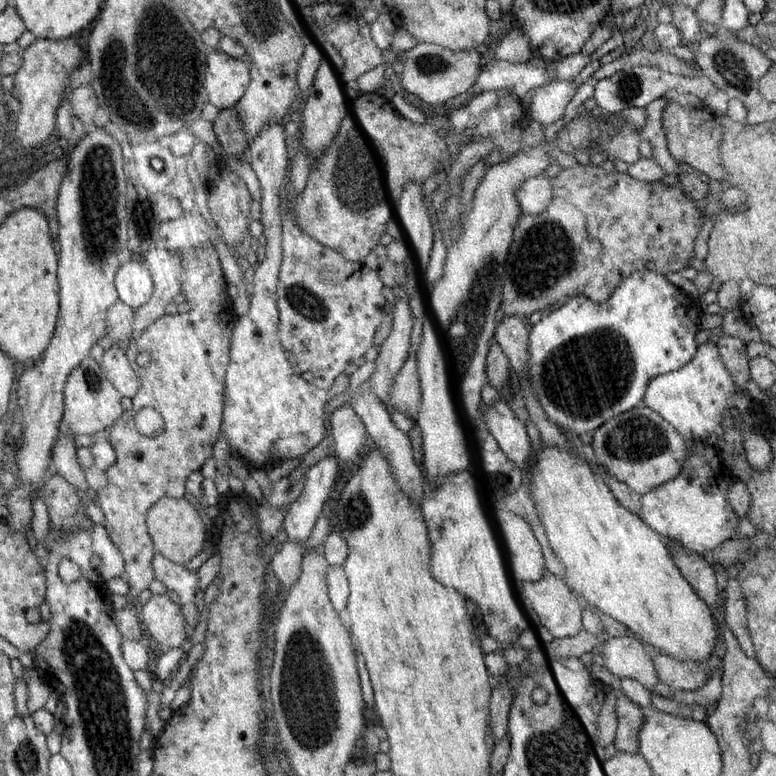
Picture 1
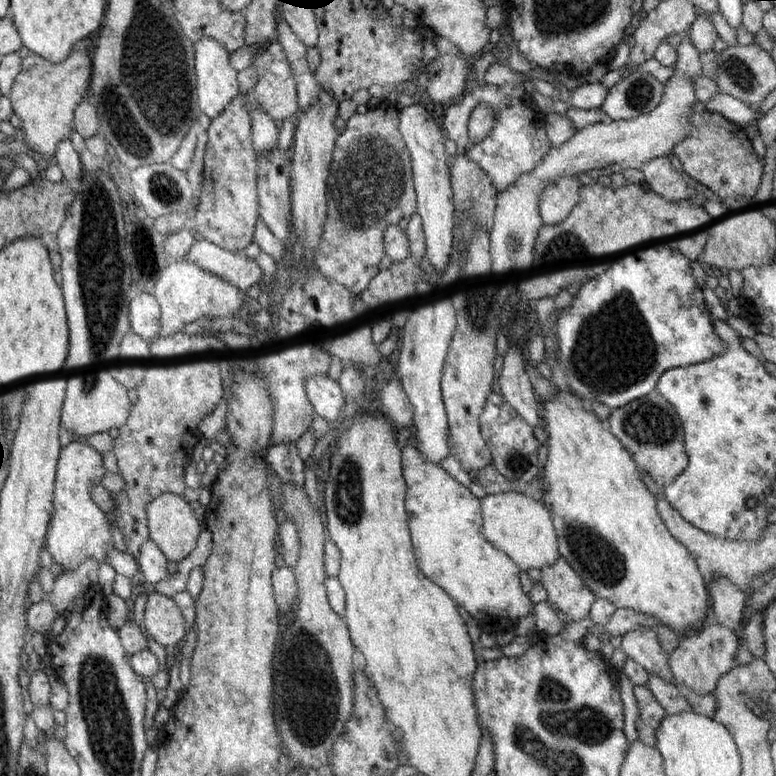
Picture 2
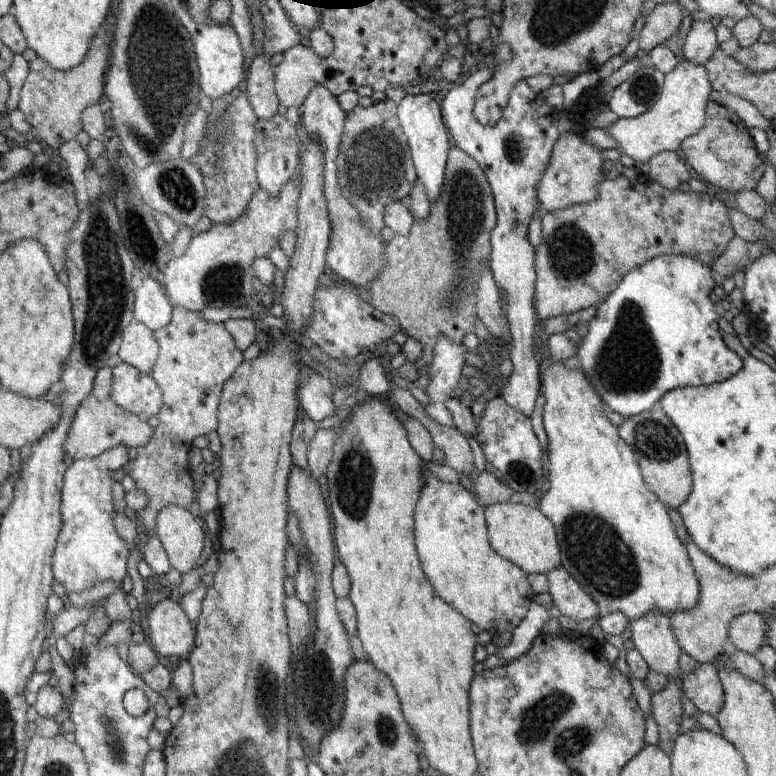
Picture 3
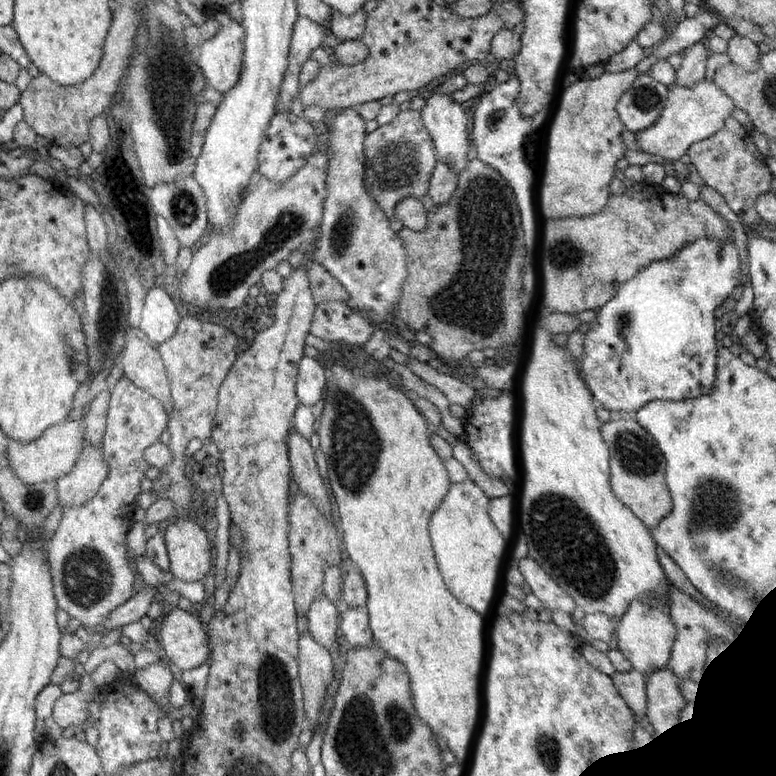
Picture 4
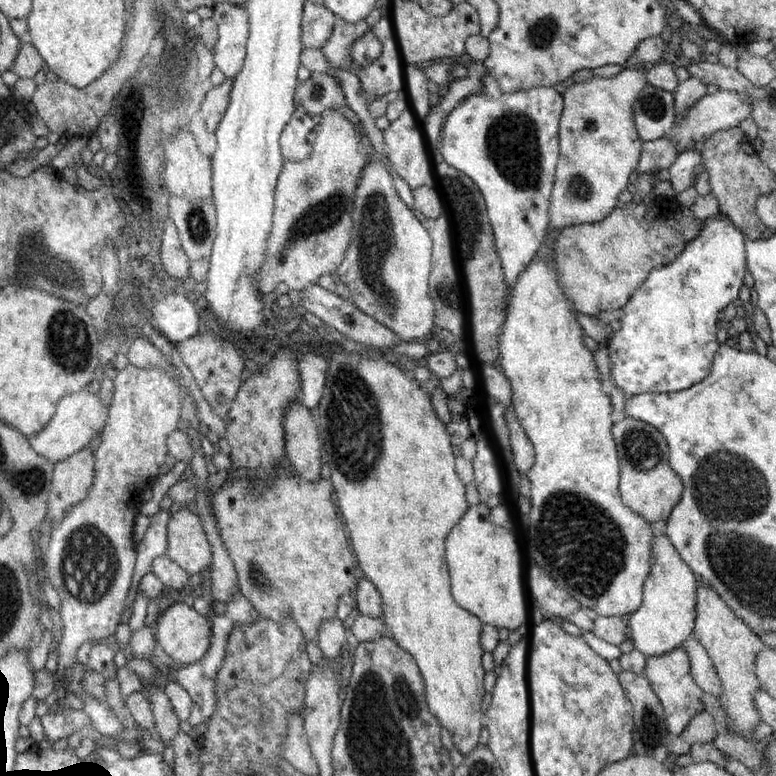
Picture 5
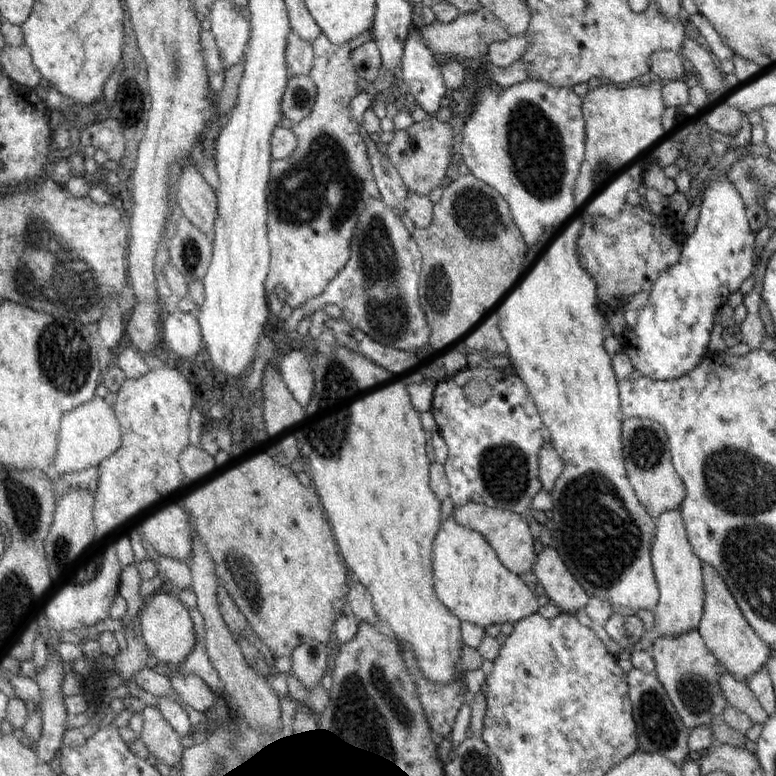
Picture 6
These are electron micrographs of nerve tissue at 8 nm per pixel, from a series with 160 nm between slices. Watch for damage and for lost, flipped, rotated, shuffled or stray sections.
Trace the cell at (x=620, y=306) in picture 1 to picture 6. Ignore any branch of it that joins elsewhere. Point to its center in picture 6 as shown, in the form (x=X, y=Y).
(x=671, y=336)

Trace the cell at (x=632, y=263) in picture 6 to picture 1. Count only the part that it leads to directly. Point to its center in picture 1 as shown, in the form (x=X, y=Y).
(x=601, y=228)

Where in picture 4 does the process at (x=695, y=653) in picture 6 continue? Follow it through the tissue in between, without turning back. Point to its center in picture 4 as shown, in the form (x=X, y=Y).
(x=666, y=702)

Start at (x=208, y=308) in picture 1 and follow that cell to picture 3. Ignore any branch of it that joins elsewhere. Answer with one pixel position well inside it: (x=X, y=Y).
(x=197, y=357)

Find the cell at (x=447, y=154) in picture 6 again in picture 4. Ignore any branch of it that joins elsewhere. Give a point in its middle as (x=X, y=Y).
(x=401, y=160)

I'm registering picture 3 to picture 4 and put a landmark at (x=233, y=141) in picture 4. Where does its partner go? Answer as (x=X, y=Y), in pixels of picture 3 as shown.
(x=231, y=136)

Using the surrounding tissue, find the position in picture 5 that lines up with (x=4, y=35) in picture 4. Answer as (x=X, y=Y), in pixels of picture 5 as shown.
(x=14, y=26)

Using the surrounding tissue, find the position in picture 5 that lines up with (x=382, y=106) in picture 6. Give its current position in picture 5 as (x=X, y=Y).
(x=393, y=99)

